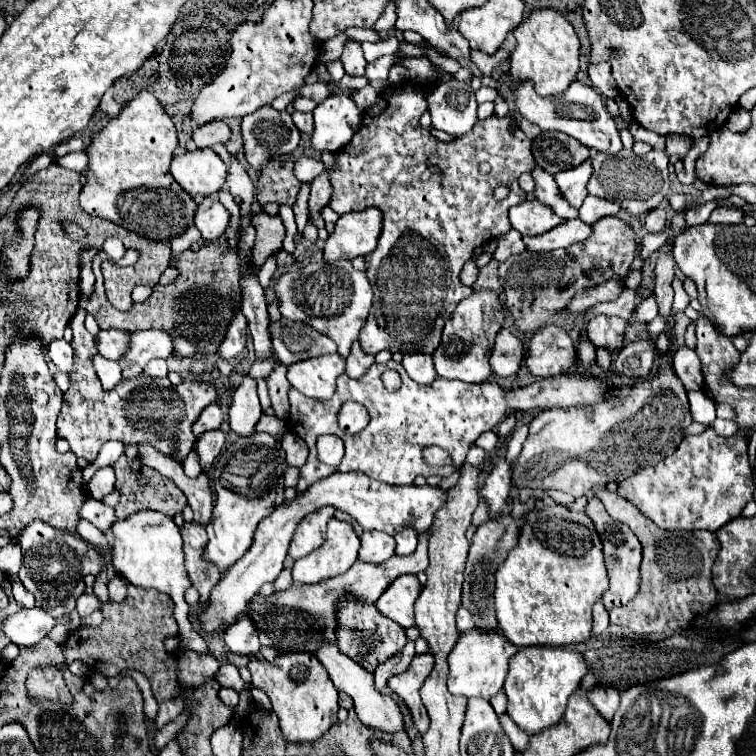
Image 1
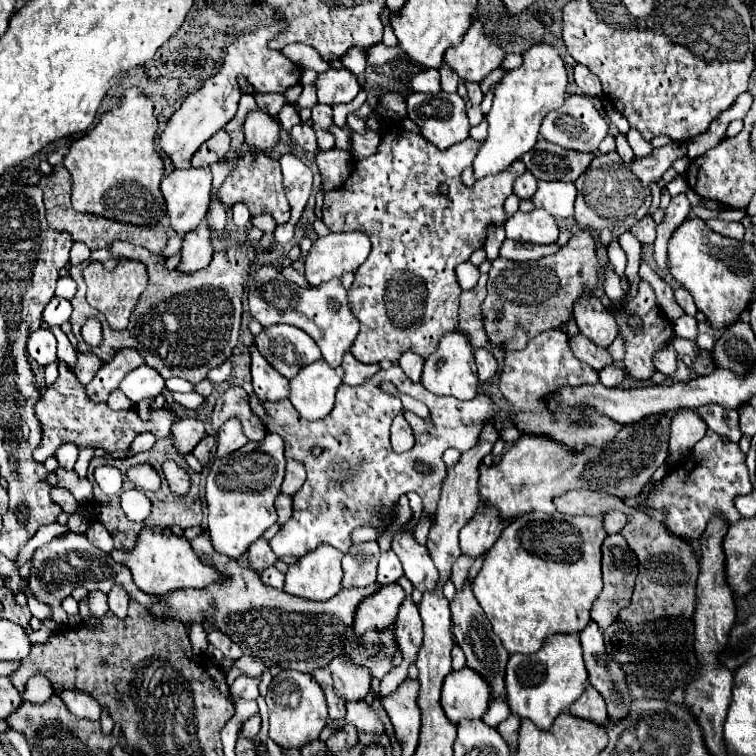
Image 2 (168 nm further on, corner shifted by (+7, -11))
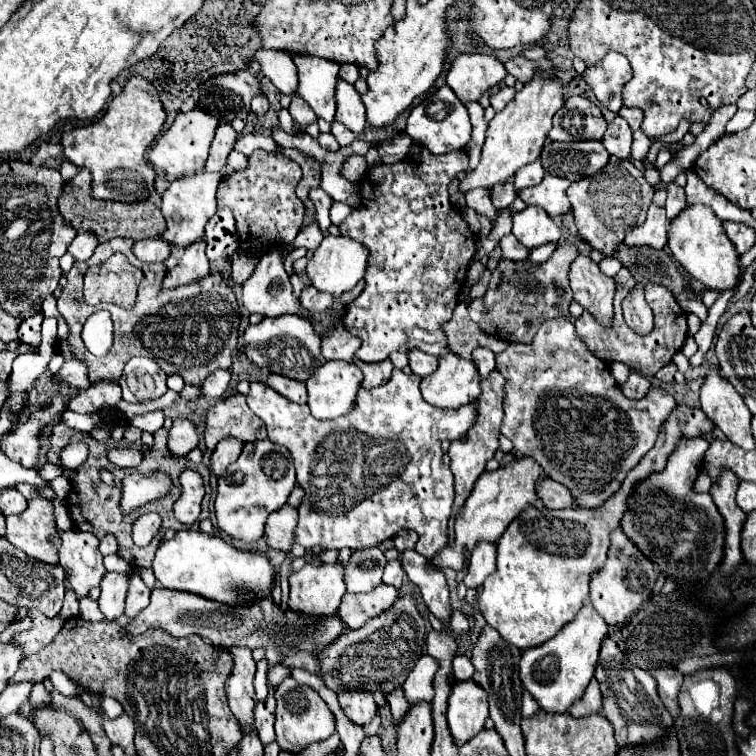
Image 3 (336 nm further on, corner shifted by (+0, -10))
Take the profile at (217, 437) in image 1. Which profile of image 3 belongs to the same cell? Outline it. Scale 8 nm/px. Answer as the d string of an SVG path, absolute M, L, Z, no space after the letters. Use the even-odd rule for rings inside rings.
M229 395L217 405L211 407L207 413L207 427L203 439L209 451L213 451L215 445L225 437L237 437L245 443L267 437L265 423L249 409L249 405L245 403L245 395Z

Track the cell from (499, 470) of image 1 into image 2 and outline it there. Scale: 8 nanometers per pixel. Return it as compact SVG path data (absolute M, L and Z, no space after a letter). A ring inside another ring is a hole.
M478 508L476 516L466 524L460 532L460 550L464 556L470 556L472 560L484 556L492 544L498 540L502 528L506 524L502 522L500 514L494 508Z

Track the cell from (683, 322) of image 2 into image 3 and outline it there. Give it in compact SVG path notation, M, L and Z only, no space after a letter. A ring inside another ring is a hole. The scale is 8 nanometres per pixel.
M711 365L701 387L701 409L713 421L723 435L743 449L753 449L751 437L751 413L743 403L743 397L721 377L719 365Z

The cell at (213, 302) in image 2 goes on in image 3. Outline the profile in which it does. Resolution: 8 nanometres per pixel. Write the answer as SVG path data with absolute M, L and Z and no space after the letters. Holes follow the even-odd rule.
M115 237L109 243L99 245L105 249L105 255L95 255L93 259L81 263L75 261L71 271L67 273L69 285L61 291L57 299L57 309L61 317L69 323L71 335L59 343L59 353L61 345L65 345L65 351L87 363L89 367L89 379L91 383L109 379L109 381L119 381L123 365L131 357L147 357L153 359L167 375L177 373L183 377L185 383L189 385L201 385L215 369L229 369L233 361L233 353L237 349L237 339L239 339L239 323L241 323L241 313L237 305L237 297L233 293L233 287L223 279L219 271L211 271L207 277L189 283L189 285L179 285L173 289L163 289L163 279L167 275L167 267L163 263L143 263L133 255L133 239L127 237ZM121 251L127 255L129 263L139 267L145 277L139 285L137 291L137 303L131 311L125 311L117 305L107 305L107 307L91 307L83 299L83 275L89 265L101 263L107 259L107 255ZM97 309L107 309L113 317L115 323L115 341L107 357L93 357L87 347L81 341L81 329L83 323L89 315L93 315Z

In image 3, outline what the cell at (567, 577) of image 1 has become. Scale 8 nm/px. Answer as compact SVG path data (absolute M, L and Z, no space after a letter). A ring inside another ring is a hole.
M679 403L677 409L673 411L673 415L665 421L665 427L663 427L655 447L627 473L617 495L609 497L601 507L561 509L561 511L549 511L549 509L539 511L535 507L529 507L517 519L513 519L511 525L501 535L501 539L497 541L497 569L485 579L483 591L479 595L479 609L485 617L485 621L491 627L495 627L509 645L515 645L521 651L529 649L529 647L543 645L545 641L549 641L549 637L557 635L557 631L579 613L579 609L585 603L585 597L589 597L589 581L591 581L593 573L597 573L607 559L609 535L613 529L617 529L621 525L621 519L627 509L627 499L629 499L629 495L633 495L635 485L641 479L647 479L649 475L659 473L665 467L667 455L673 451L679 437L697 437L711 429L713 429L713 423L709 423L707 415L701 409L693 409L693 407L687 407L685 403Z

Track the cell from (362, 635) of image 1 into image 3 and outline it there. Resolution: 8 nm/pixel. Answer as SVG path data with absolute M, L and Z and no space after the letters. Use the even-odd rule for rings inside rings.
M363 689L341 691L339 693L339 705L345 711L345 715L357 725L371 721L375 711L377 711L377 703L373 699L373 693L363 691Z

